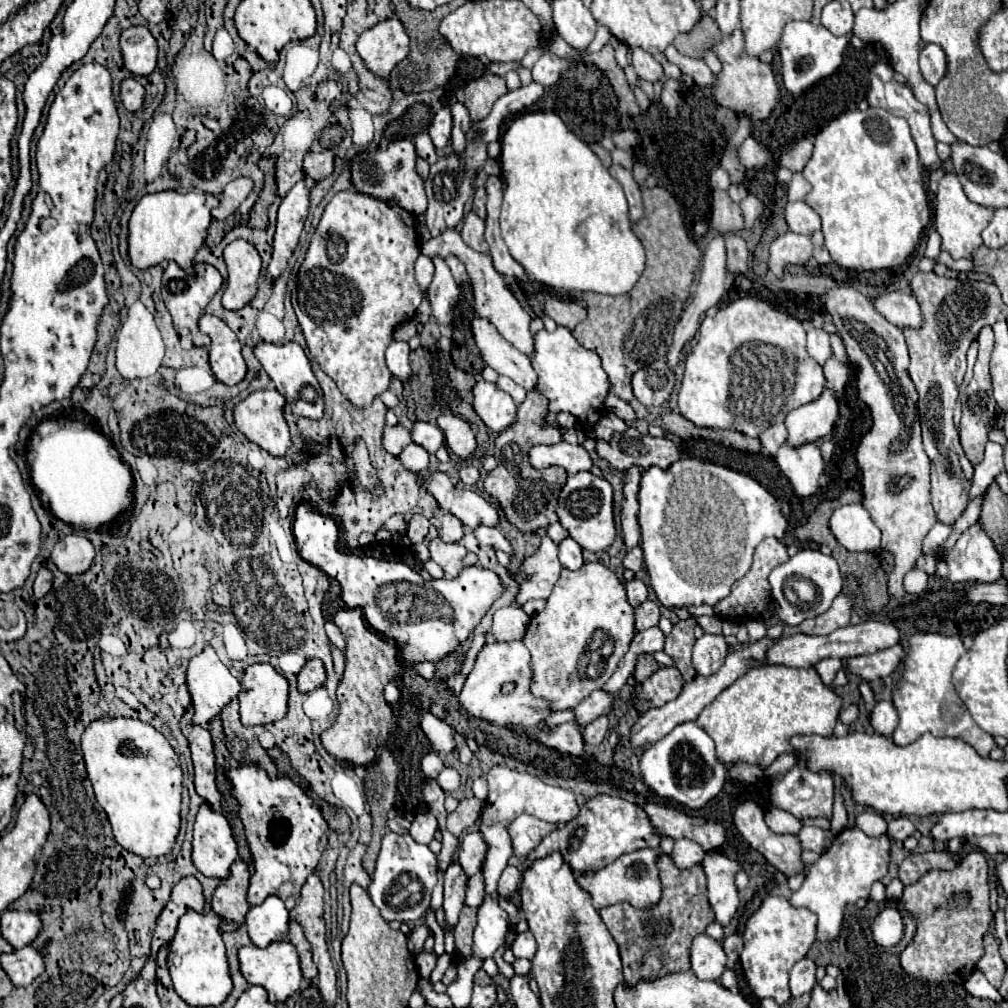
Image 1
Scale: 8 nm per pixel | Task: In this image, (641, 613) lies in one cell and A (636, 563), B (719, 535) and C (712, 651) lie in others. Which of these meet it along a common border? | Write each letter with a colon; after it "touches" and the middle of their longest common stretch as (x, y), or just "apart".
A: apart
B: touches (657, 603)
C: apart

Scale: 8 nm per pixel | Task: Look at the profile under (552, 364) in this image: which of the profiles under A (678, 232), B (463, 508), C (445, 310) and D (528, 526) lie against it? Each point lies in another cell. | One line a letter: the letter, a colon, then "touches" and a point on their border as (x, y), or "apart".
A: touches (596, 354)
B: apart
C: apart
D: touches (544, 396)

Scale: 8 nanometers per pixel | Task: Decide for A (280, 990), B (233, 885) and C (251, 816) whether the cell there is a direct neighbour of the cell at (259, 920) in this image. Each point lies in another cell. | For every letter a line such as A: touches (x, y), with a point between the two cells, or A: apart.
A: touches (269, 944)
B: touches (246, 914)
C: touches (276, 896)

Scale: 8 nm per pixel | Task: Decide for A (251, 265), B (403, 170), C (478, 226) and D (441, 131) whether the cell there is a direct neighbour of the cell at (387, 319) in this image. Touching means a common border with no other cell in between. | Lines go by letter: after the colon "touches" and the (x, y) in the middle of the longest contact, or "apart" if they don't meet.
A: apart
B: touches (384, 201)
C: apart
D: apart

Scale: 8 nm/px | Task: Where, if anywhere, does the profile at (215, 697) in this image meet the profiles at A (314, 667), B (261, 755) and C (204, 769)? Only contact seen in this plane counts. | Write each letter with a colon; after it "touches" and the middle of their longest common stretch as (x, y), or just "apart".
A: apart
B: touches (226, 704)
C: touches (192, 719)

